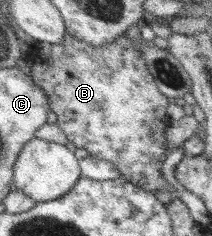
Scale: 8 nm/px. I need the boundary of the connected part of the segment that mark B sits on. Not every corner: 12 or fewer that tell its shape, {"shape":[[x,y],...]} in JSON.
{"shape":[[127,35],[38,43],[30,76],[77,148],[150,192],[168,98]]}

